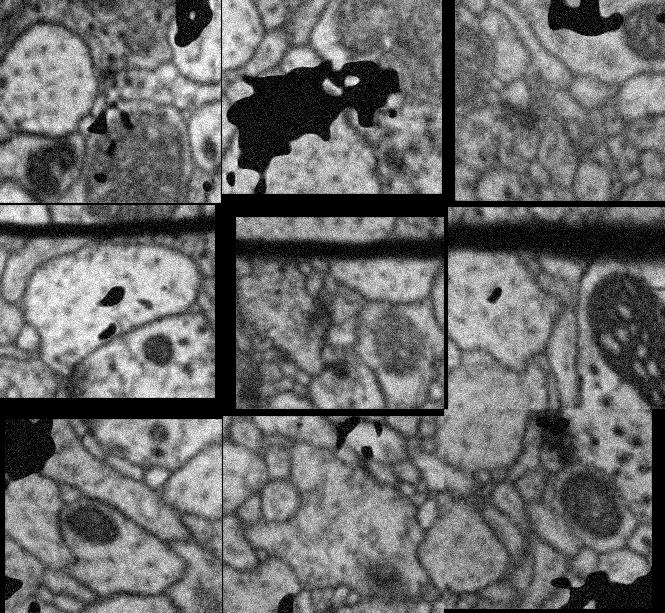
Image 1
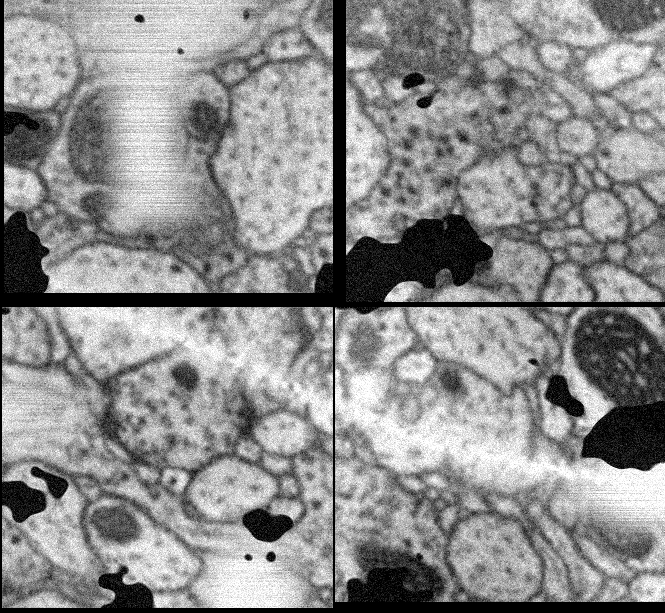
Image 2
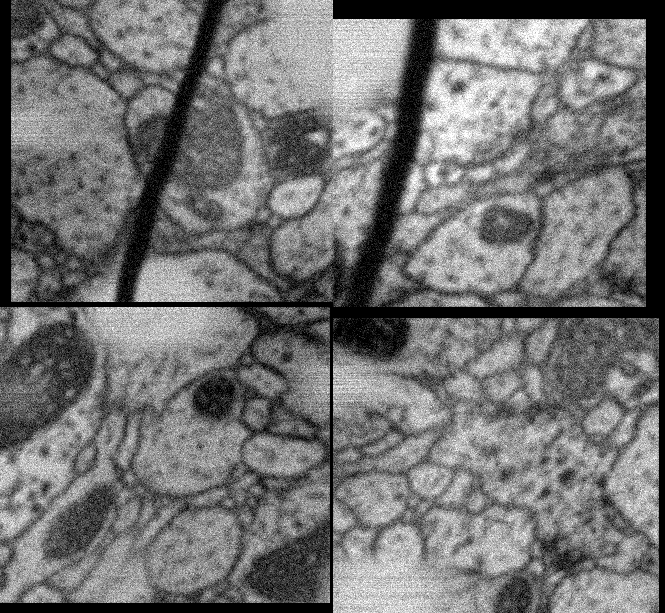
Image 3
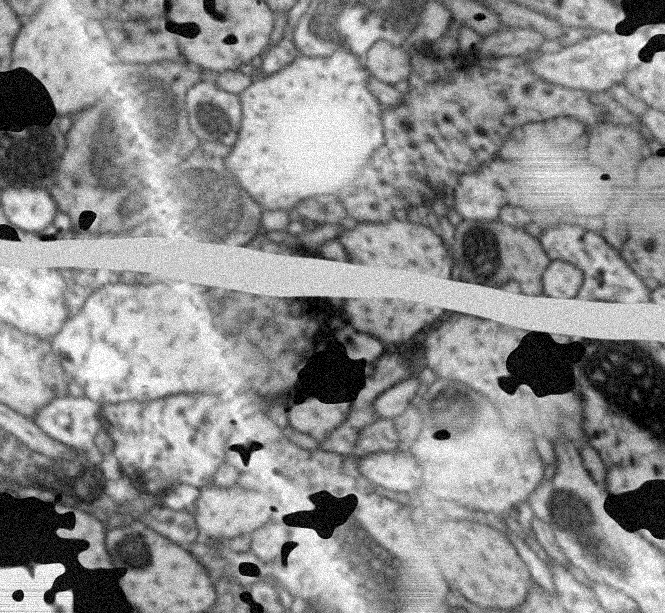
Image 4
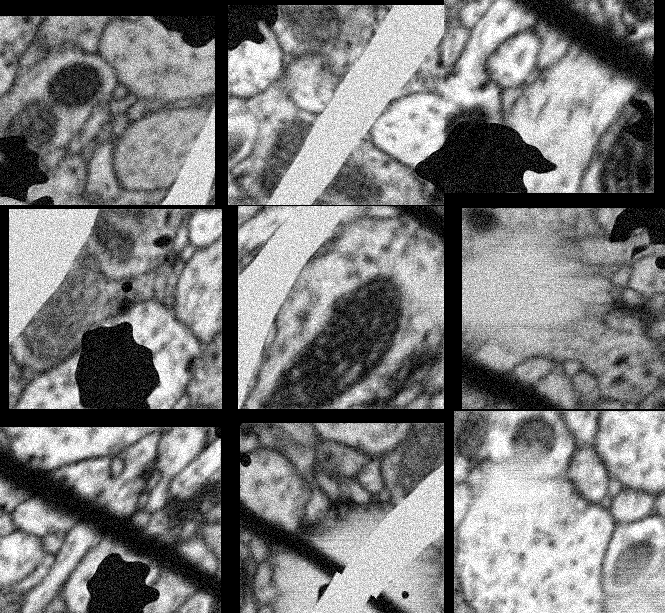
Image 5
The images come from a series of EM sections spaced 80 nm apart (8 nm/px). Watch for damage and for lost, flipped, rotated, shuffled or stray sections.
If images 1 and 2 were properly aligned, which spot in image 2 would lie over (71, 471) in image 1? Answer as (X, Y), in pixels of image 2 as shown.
(93, 470)

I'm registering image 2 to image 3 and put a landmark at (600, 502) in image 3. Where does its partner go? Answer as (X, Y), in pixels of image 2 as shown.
(391, 171)

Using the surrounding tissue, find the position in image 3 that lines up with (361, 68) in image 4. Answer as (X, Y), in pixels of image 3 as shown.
(631, 416)

